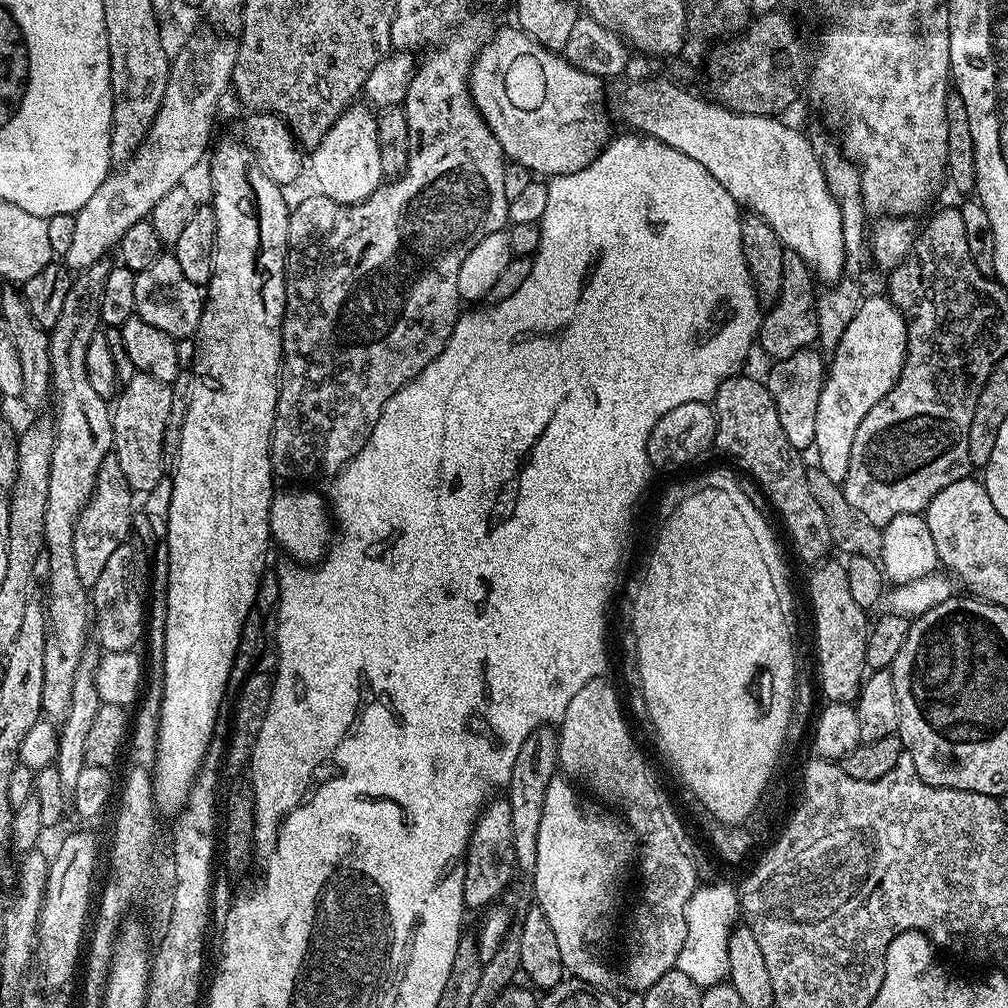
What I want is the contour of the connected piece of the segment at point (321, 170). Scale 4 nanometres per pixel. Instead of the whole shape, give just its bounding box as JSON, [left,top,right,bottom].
[311,102,385,203]

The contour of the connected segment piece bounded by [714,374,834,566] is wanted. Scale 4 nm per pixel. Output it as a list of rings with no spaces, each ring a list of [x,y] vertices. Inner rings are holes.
[[[744,375],[726,378],[718,386],[714,397],[715,447],[720,447],[742,471],[749,472],[756,479],[757,486],[768,495],[769,502],[784,519],[784,528],[797,554],[811,566],[819,565],[829,559],[828,551],[833,551],[834,545],[826,514],[822,514],[822,506],[818,506],[814,494],[810,494],[808,468],[800,457],[803,455],[786,442],[782,421],[778,419],[778,410],[767,383]]]

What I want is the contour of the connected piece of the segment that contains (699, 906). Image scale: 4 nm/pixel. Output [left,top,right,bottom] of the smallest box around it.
[676,884,740,989]

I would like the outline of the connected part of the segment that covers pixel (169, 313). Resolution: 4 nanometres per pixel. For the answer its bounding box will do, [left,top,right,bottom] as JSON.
[134,254,205,338]

